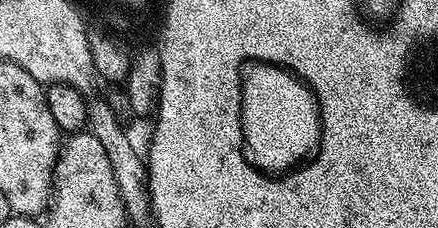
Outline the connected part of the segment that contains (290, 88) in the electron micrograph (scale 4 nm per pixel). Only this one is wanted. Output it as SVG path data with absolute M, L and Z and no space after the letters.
M252 60L242 65L239 127L248 163L267 174L284 174L297 167L321 139L318 103L305 81L281 65Z

